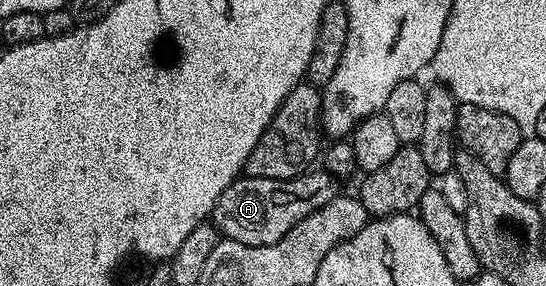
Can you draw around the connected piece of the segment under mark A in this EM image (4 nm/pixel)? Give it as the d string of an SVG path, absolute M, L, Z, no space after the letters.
M304 171L288 180L260 179L239 176L221 193L211 213L213 226L225 240L244 243L245 246L268 246L278 242L312 211L320 211L339 196L339 182L325 171Z

